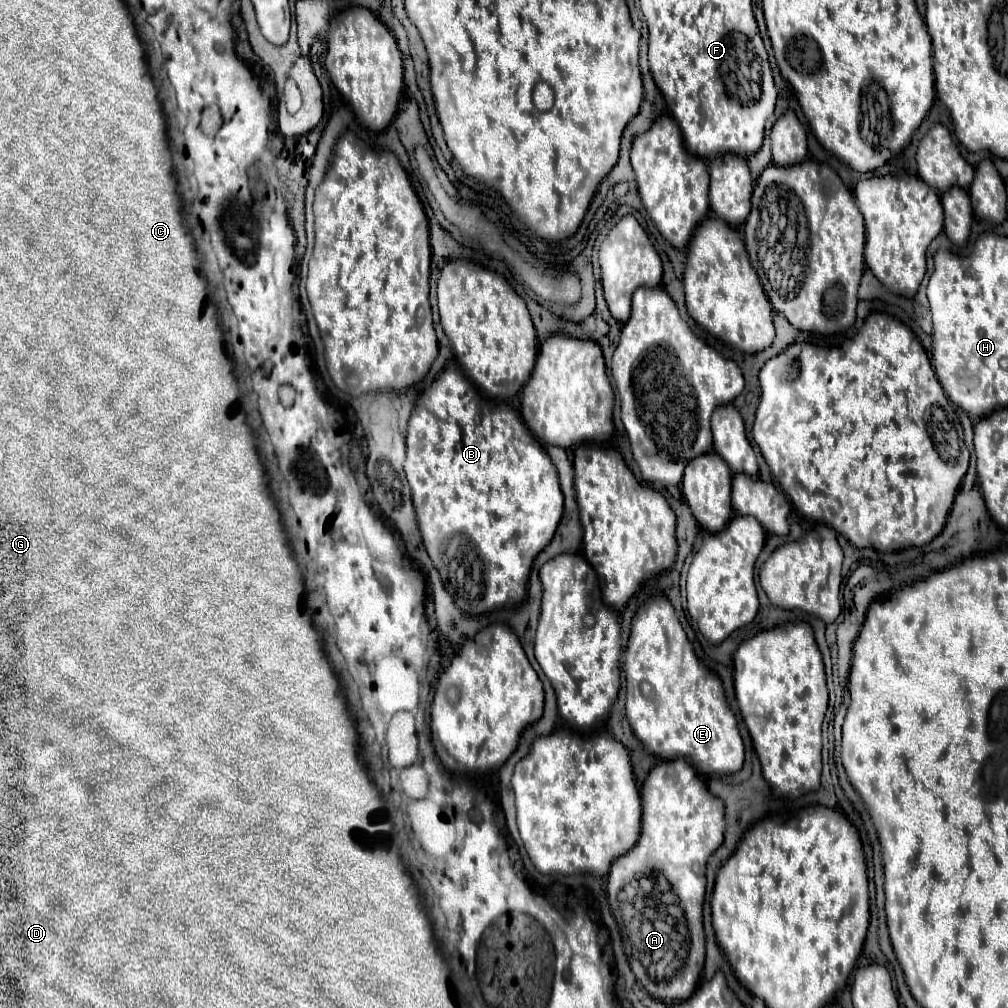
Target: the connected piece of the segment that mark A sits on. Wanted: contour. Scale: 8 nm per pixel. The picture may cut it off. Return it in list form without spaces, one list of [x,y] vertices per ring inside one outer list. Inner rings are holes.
[[[684,758],[668,760],[668,762],[662,762],[656,768],[652,768],[652,772],[648,774],[648,778],[642,784],[640,794],[642,794],[642,834],[640,834],[640,840],[636,842],[636,846],[622,858],[614,860],[614,864],[610,868],[608,888],[606,888],[608,890],[608,904],[612,910],[612,916],[618,922],[624,950],[626,950],[626,956],[628,956],[628,962],[630,962],[630,968],[632,968],[636,980],[646,988],[646,992],[652,998],[666,1000],[666,1004],[674,1004],[674,1002],[690,998],[690,994],[694,992],[694,988],[700,980],[700,972],[704,968],[706,940],[704,940],[704,928],[702,928],[702,904],[704,904],[704,890],[706,890],[706,866],[708,866],[708,858],[720,848],[720,844],[724,840],[724,802],[708,792],[706,784],[696,776],[696,770]]]

